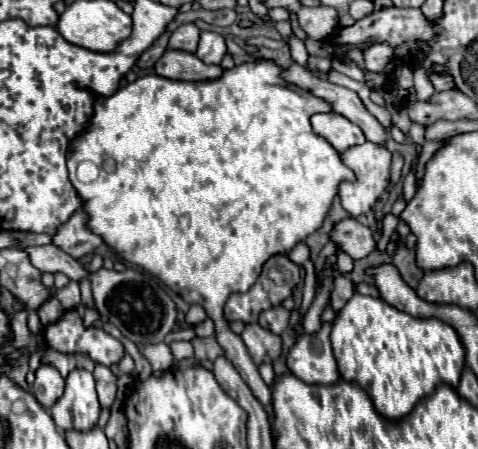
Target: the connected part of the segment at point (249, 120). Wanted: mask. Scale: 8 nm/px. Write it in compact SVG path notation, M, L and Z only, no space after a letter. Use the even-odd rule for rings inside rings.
M259 61L259 63L243 63L235 69L229 69L217 81L193 83L193 81L173 81L173 79L165 79L161 75L143 75L143 77L135 79L133 83L121 87L119 91L115 91L109 97L95 95L93 117L91 117L89 125L75 139L71 139L69 147L67 147L69 179L75 187L77 195L83 201L81 211L85 211L85 215L87 215L87 229L91 233L99 235L119 257L123 257L125 261L129 261L133 265L139 265L149 275L161 279L169 289L173 289L177 295L181 295L183 301L199 303L207 311L207 317L211 317L215 323L215 337L223 349L223 355L235 365L235 369L239 371L243 381L249 385L249 389L255 393L255 397L263 403L263 407L269 413L269 419L271 419L271 391L263 383L241 337L229 329L229 323L223 317L223 305L231 293L247 291L257 281L257 277L261 275L263 263L271 255L289 253L299 241L307 239L313 231L317 231L323 225L323 219L331 209L339 183L355 179L351 169L347 165L343 165L343 161L339 161L339 153L327 141L323 141L323 137L315 135L311 129L311 123L309 123L311 113L333 111L331 105L327 105L325 101L319 101L319 97L311 97L311 93L307 93L305 89L299 89L295 85L283 85L283 79L279 77L279 73L281 73L281 67L277 67L273 61ZM81 161L93 161L99 165L99 177L93 183L77 181L75 169Z

